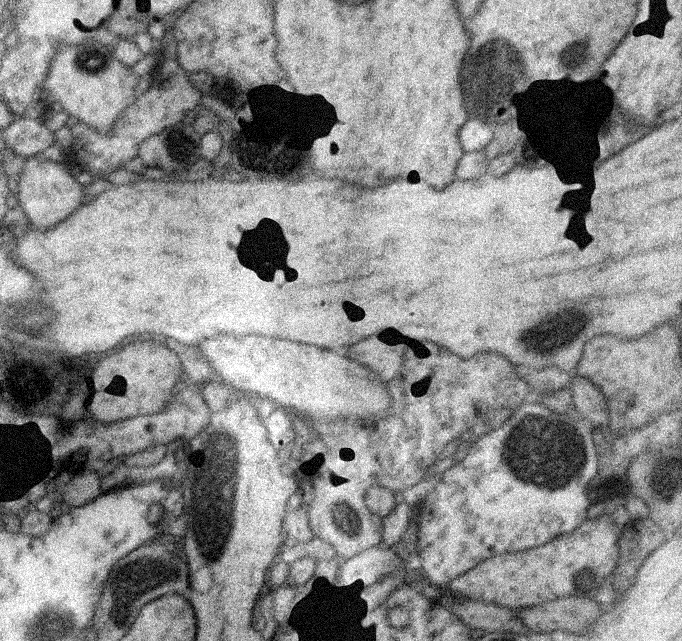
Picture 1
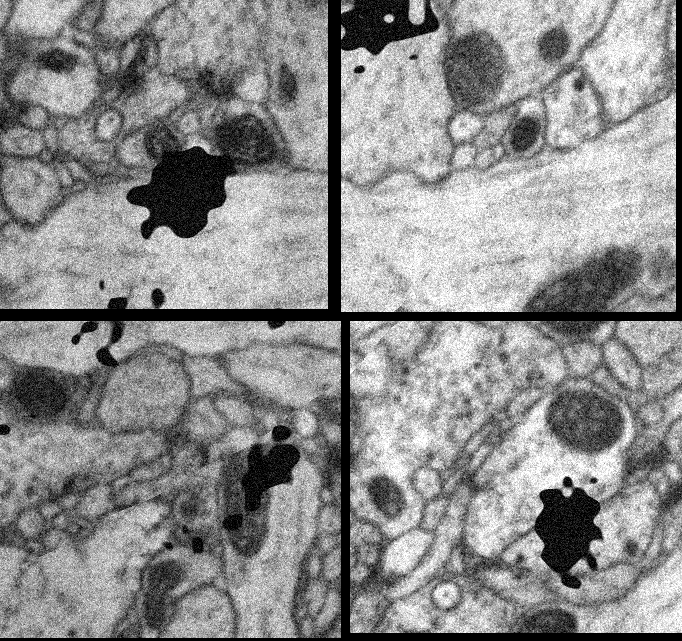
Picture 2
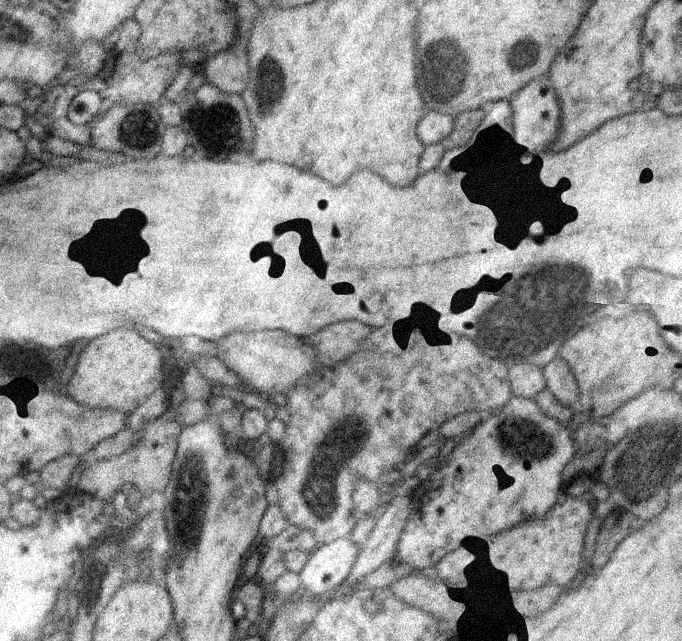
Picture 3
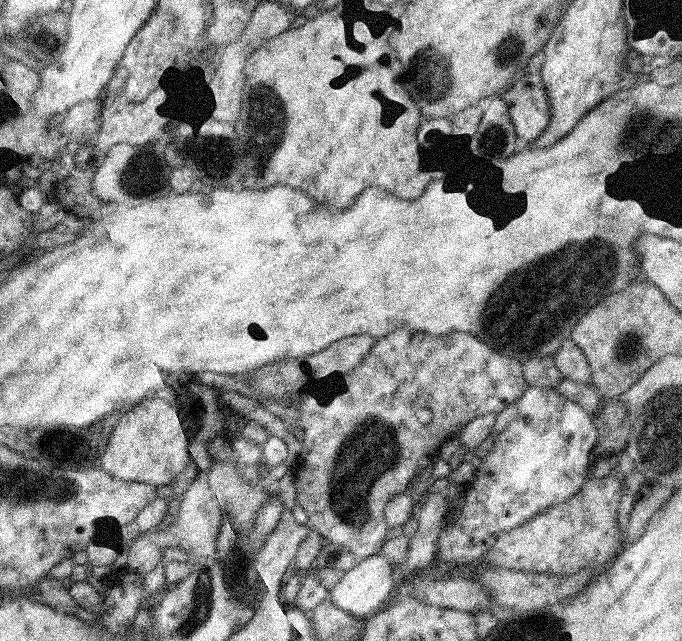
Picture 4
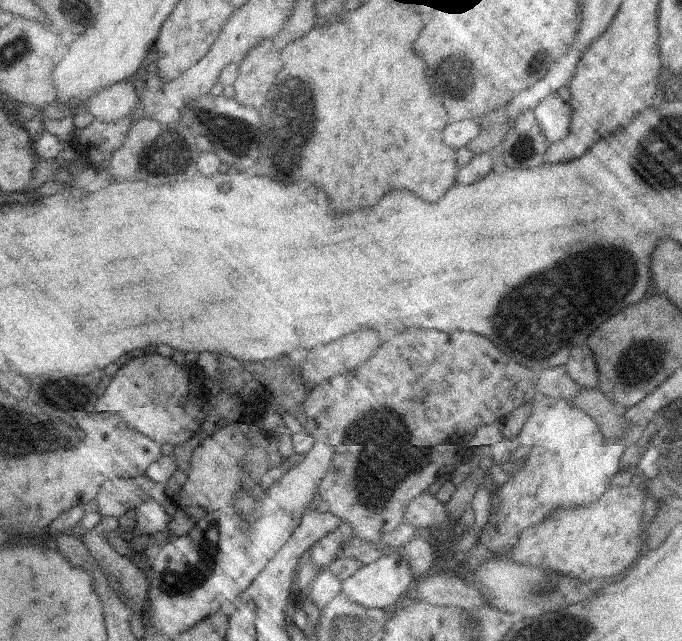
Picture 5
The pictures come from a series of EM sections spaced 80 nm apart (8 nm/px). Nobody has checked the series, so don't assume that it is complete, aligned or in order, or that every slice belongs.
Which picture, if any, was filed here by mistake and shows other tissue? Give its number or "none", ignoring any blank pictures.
none

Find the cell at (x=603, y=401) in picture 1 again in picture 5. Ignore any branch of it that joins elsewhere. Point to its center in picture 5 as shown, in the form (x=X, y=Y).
(x=582, y=366)

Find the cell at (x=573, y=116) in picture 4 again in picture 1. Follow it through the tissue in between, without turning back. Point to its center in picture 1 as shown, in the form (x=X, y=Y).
(x=647, y=75)

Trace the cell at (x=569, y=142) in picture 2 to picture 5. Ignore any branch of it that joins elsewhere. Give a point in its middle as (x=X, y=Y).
(x=554, y=115)

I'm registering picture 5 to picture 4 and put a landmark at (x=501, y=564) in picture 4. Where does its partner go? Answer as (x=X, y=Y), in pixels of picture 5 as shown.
(x=521, y=568)

